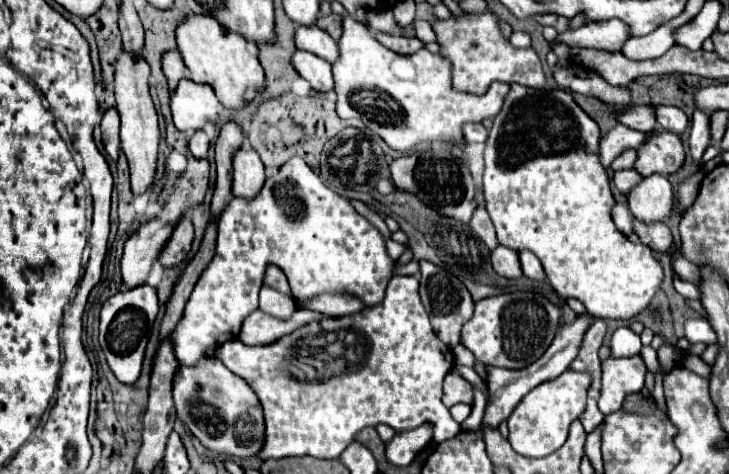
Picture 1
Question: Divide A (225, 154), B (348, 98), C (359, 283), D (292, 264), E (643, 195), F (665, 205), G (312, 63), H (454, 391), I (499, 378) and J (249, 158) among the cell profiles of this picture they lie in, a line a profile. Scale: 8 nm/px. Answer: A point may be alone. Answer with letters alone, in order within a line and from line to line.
A
B
C D
E F
G
H
I
J

